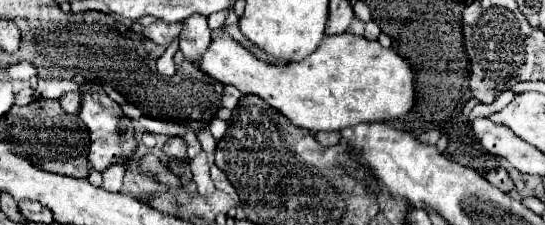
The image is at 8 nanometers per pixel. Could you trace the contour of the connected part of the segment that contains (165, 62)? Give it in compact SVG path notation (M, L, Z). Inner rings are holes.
M178 38L166 48L165 53L157 60L156 67L158 72L163 76L172 77L175 74L174 54L178 52Z

